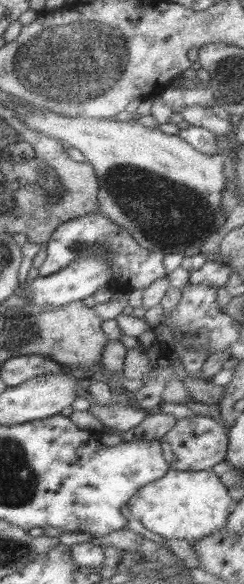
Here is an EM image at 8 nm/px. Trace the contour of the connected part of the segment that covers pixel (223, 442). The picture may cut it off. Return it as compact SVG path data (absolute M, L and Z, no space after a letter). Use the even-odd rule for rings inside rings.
M189 414L175 422L158 442L162 457L170 469L176 471L203 471L225 459L228 449L227 428L209 416Z

